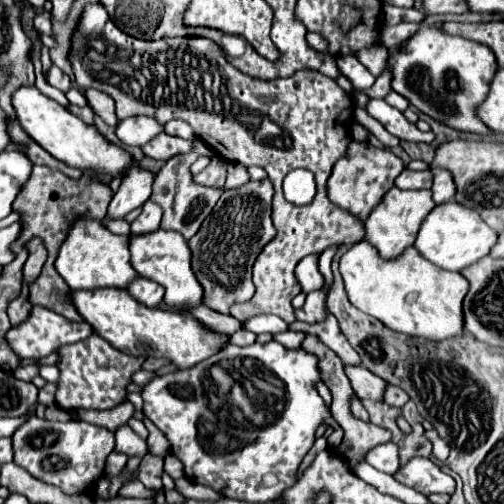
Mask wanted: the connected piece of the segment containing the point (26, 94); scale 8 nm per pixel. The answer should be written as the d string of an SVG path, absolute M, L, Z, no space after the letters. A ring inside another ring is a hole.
M22 86L12 94L12 106L18 118L18 124L22 124L22 130L34 138L46 152L56 156L58 160L66 162L68 166L82 168L82 170L94 170L98 174L120 174L124 176L126 170L132 166L132 158L122 148L110 144L96 128L82 124L70 110L60 106L56 100L44 96L36 86Z

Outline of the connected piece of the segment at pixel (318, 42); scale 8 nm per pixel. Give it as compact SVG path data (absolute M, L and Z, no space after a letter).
M306 32L306 42L308 42L310 48L314 48L316 52L320 52L320 54L330 54L324 36L320 36L318 32Z

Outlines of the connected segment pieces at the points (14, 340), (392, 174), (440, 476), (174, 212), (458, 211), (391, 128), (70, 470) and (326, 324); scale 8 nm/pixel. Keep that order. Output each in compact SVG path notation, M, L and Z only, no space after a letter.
M34 306L32 314L30 314L30 318L26 322L22 322L20 326L8 330L6 340L10 342L12 350L20 358L42 358L42 356L48 356L48 354L56 352L60 346L86 340L86 336L90 336L92 332L94 330L92 330L92 326L88 322L70 322L70 320L66 320L64 316L60 316L60 314L52 312L52 310L46 310L42 306Z
M352 140L346 154L334 164L332 176L328 180L328 196L340 208L354 212L354 216L358 216L360 220L366 220L374 204L378 204L384 192L388 192L388 188L394 186L394 180L402 170L404 170L402 160L390 150L374 148L368 142Z
M412 458L406 466L400 468L400 472L394 476L398 482L418 490L424 496L430 496L434 492L438 494L452 494L456 488L456 482L440 470L434 462L428 458Z
M174 156L174 158L170 158L170 160L160 168L160 172L158 172L158 190L160 190L160 192L156 192L156 184L154 184L154 190L152 190L152 196L150 196L150 200L154 200L156 204L160 204L162 210L164 210L160 228L164 228L164 230L176 230L176 232L180 232L186 240L190 240L190 238L198 232L200 224L202 224L204 218L212 212L214 204L218 202L218 198L220 198L220 194L222 194L222 192L216 190L216 188L208 188L208 186L198 186L198 184L194 184L194 182L192 182L192 174L190 174L190 170L188 170L188 164L190 164L190 162L192 162L192 160L184 160L184 156Z
M450 200L446 204L434 206L434 210L426 216L418 232L418 238L414 242L414 248L432 264L444 270L458 272L478 262L482 256L486 256L494 244L496 244L496 232L488 228L488 224L480 218L480 214L472 208L458 204L456 200Z
M370 98L366 104L366 112L372 118L376 118L390 134L398 136L400 140L412 140L412 142L432 142L434 140L434 132L420 132L412 122L404 118L400 110L392 108L384 100Z
M32 416L12 436L14 464L28 470L34 478L58 486L66 494L78 494L94 488L102 478L108 454L114 450L114 434L106 428L70 420L70 422L48 422Z
M328 314L328 318L320 324L304 324L304 322L294 322L290 324L290 330L296 330L296 332L304 332L304 334L312 334L316 336L322 344L326 344L332 352L336 352L340 356L340 360L344 364L360 364L360 356L358 352L348 344L348 340L342 336L340 328L338 328L338 322L334 320L332 314Z

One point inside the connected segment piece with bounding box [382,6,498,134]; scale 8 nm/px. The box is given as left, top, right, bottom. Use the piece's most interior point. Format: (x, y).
(444, 76)

